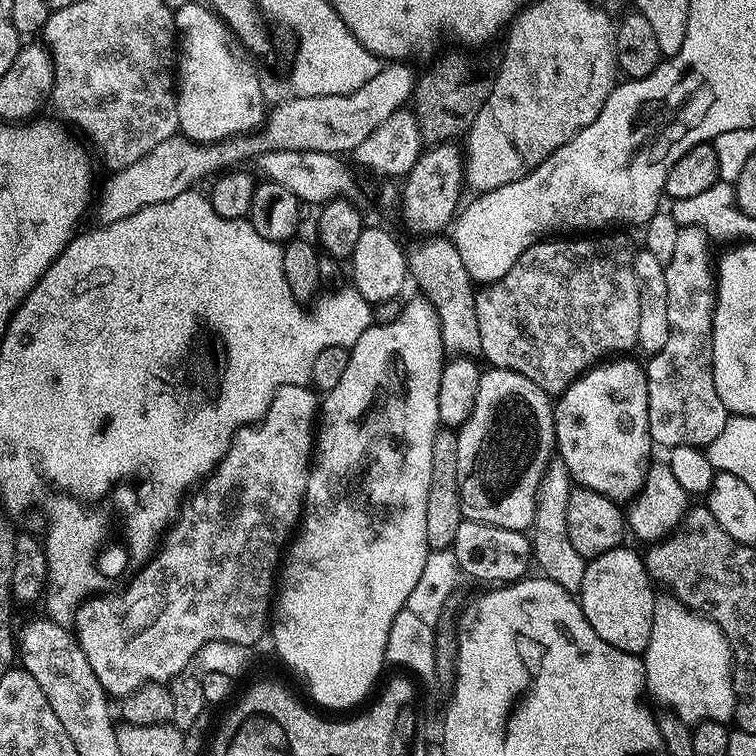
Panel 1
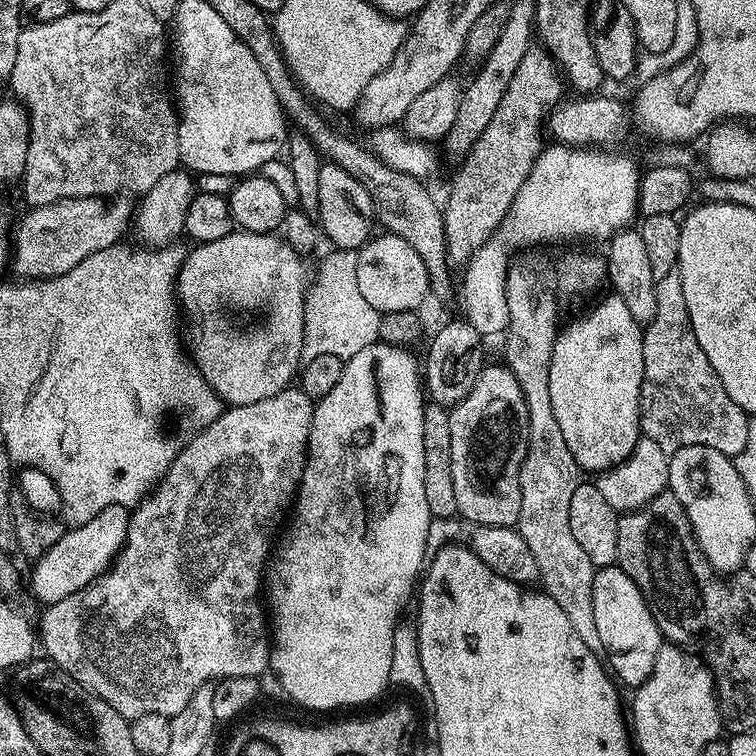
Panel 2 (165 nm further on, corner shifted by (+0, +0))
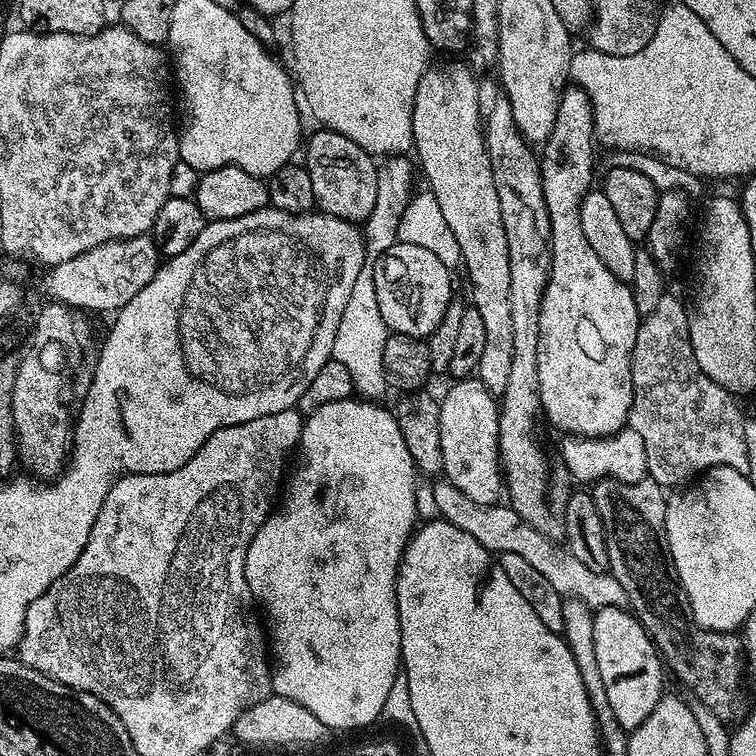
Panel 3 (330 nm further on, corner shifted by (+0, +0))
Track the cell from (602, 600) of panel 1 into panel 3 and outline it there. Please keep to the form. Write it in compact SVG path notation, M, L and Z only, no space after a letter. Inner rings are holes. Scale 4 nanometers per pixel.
M606 606L594 612L594 654L598 657L598 671L602 673L602 686L606 686L610 710L614 710L618 726L630 733L650 718L654 706L658 706L666 694L666 665L656 651L656 643L628 608Z

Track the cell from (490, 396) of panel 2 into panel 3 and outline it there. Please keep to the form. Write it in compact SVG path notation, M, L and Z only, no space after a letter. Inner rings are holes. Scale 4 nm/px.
M460 378L440 400L443 475L466 498L479 504L501 503L506 485L500 462L500 406L477 378Z

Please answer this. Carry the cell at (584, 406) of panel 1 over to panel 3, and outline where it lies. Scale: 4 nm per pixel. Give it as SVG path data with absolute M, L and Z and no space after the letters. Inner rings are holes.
M579 86L565 87L560 93L558 102L558 114L556 115L556 125L550 134L550 138L542 145L542 155L540 161L540 177L542 178L542 192L546 198L546 210L550 214L552 223L552 265L548 275L548 285L542 298L540 307L540 317L538 318L538 392L540 394L540 407L543 415L548 415L548 420L556 428L561 428L561 433L571 434L573 436L612 436L615 432L620 431L628 422L630 406L632 405L632 351L634 342L638 338L640 329L641 314L638 306L632 297L632 289L625 281L619 280L610 270L606 270L606 265L598 254L594 254L594 249L590 246L590 241L586 234L582 234L582 202L584 196L593 187L592 184L592 144L596 127L592 124L592 103L590 98L585 94L584 89Z

